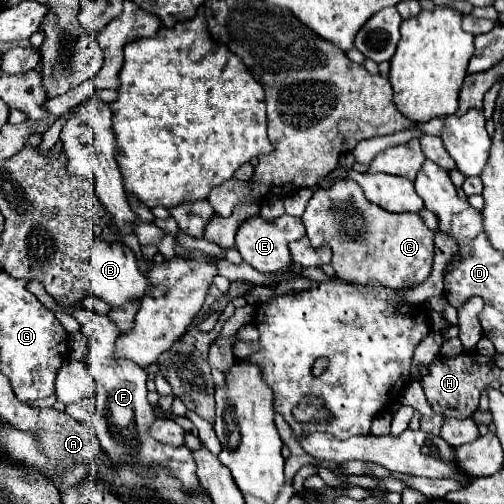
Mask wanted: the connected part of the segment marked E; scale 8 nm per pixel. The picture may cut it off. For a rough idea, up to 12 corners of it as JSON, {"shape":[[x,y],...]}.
{"shape":[[300,217],[242,223],[236,247],[260,273],[290,269]]}

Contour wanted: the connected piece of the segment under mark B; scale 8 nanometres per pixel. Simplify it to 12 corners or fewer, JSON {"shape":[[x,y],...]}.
{"shape":[[92,239],[86,275],[110,307],[142,299],[150,283],[120,241]]}

